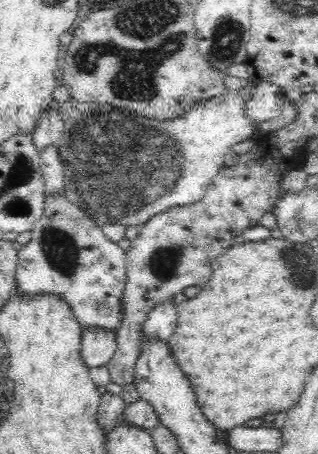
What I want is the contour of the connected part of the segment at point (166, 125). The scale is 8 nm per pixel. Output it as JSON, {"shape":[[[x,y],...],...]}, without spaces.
{"shape":[[[248,88],[226,90],[222,94],[216,94],[190,104],[182,112],[180,117],[168,119],[168,121],[154,121],[152,117],[142,117],[142,115],[124,111],[124,109],[108,105],[108,103],[82,103],[72,99],[60,102],[58,104],[58,109],[61,111],[62,120],[64,120],[64,135],[58,141],[58,152],[60,152],[60,159],[63,164],[65,179],[63,187],[66,196],[68,196],[68,199],[70,199],[72,203],[76,203],[82,210],[86,210],[88,215],[96,220],[96,223],[124,224],[126,227],[129,225],[140,227],[151,217],[162,213],[164,210],[200,201],[200,199],[204,197],[207,187],[212,183],[212,179],[221,171],[224,165],[224,158],[232,150],[232,146],[236,145],[236,143],[240,143],[240,141],[252,138],[254,136],[254,131],[258,131],[259,129],[259,122],[255,122],[248,116],[248,112],[244,110],[246,109],[246,103],[251,98],[251,94],[252,93]]]}

